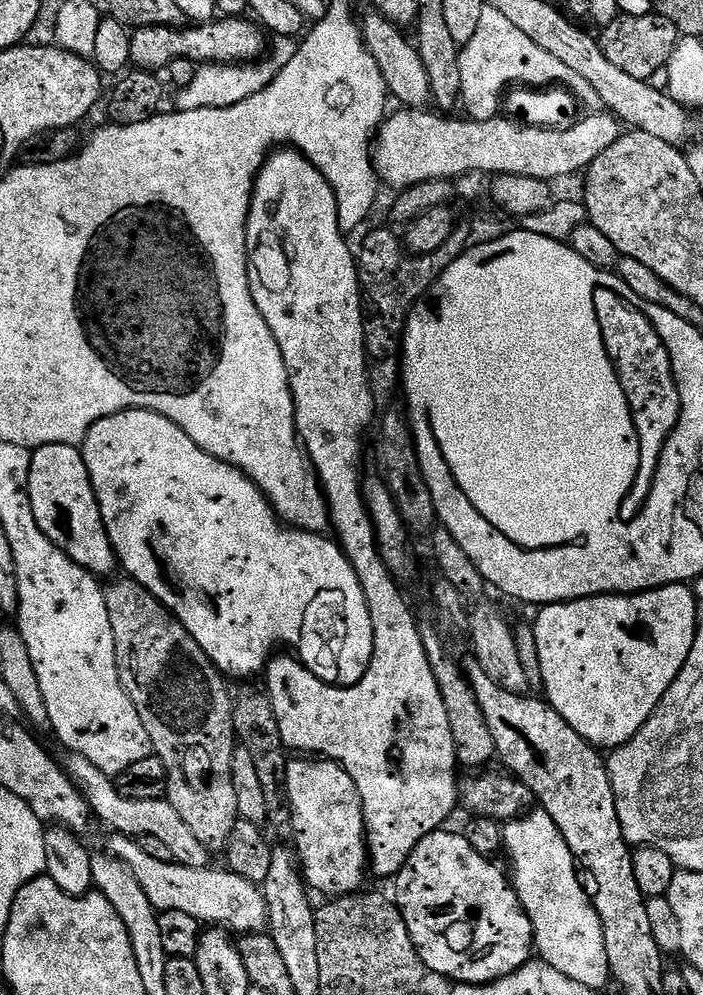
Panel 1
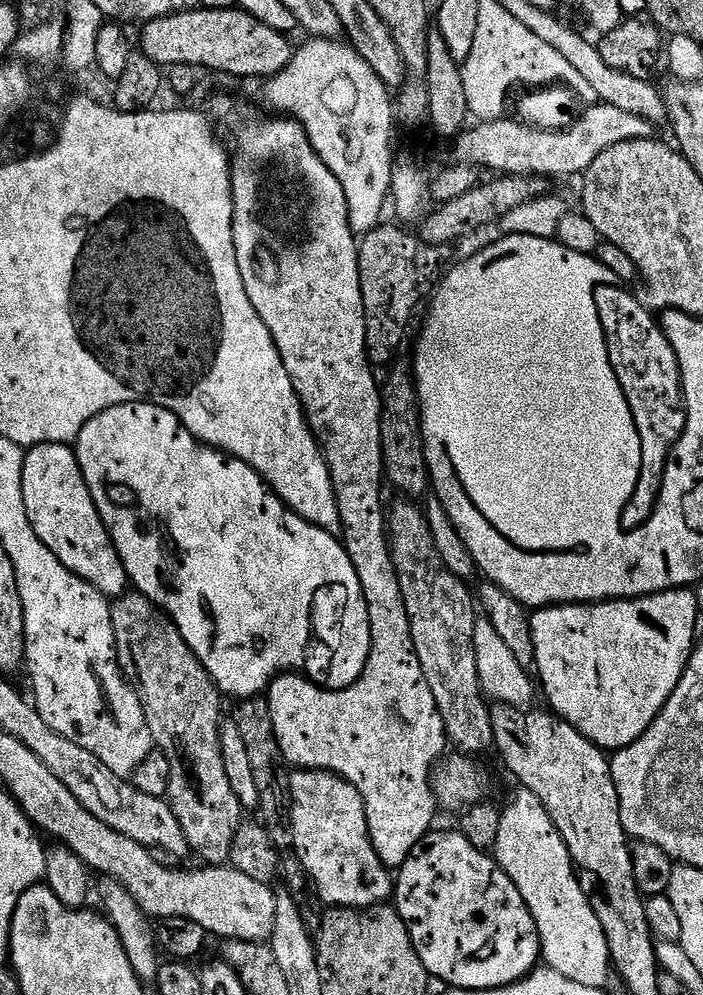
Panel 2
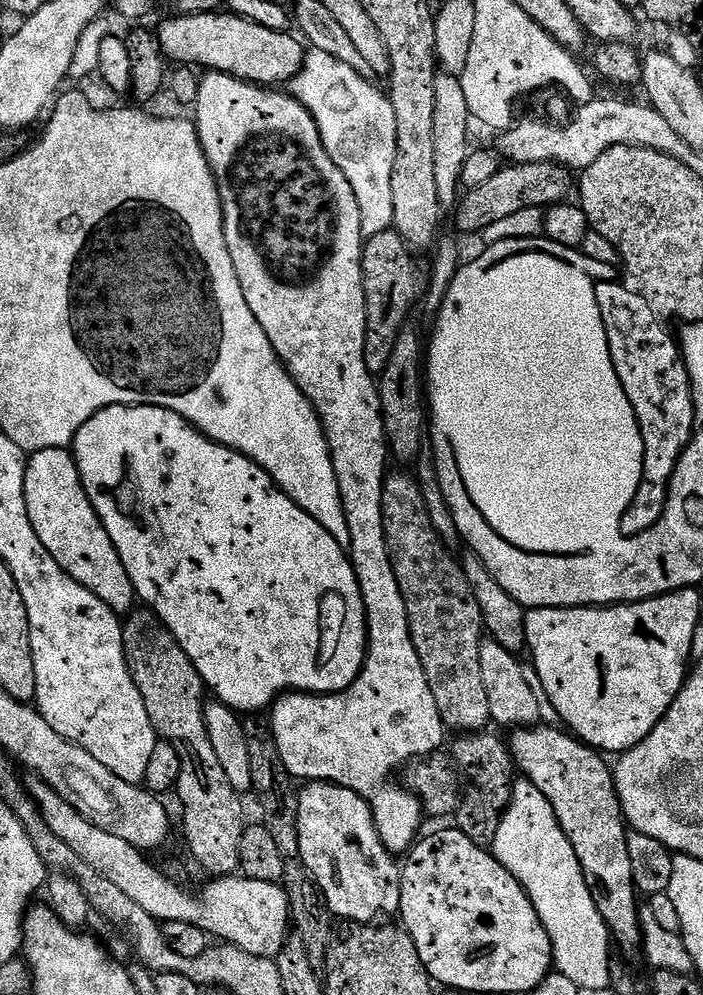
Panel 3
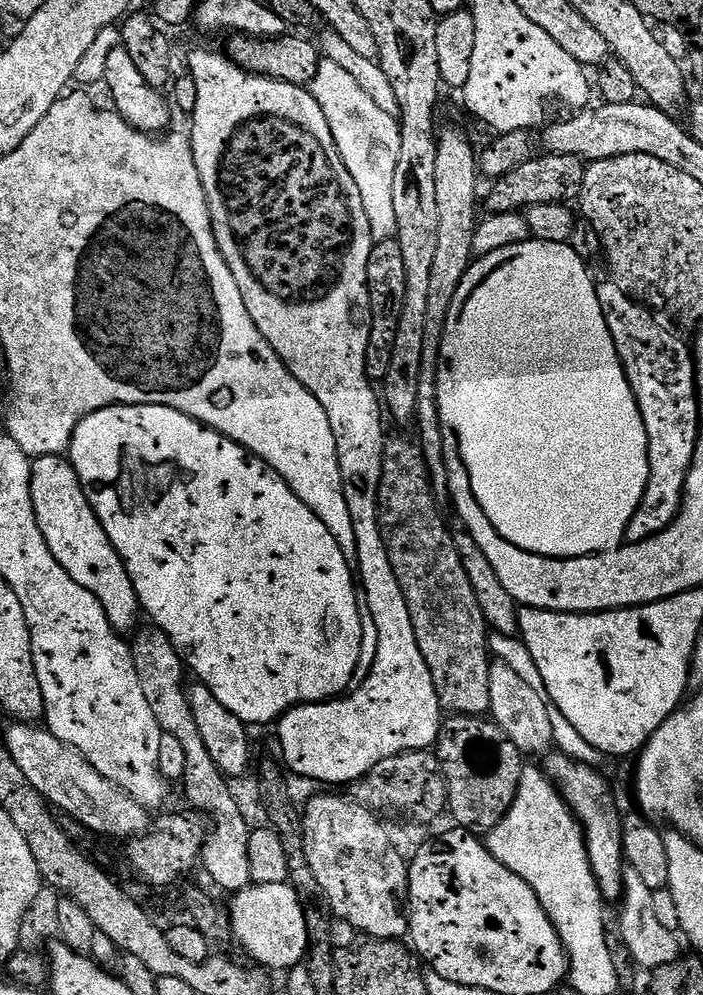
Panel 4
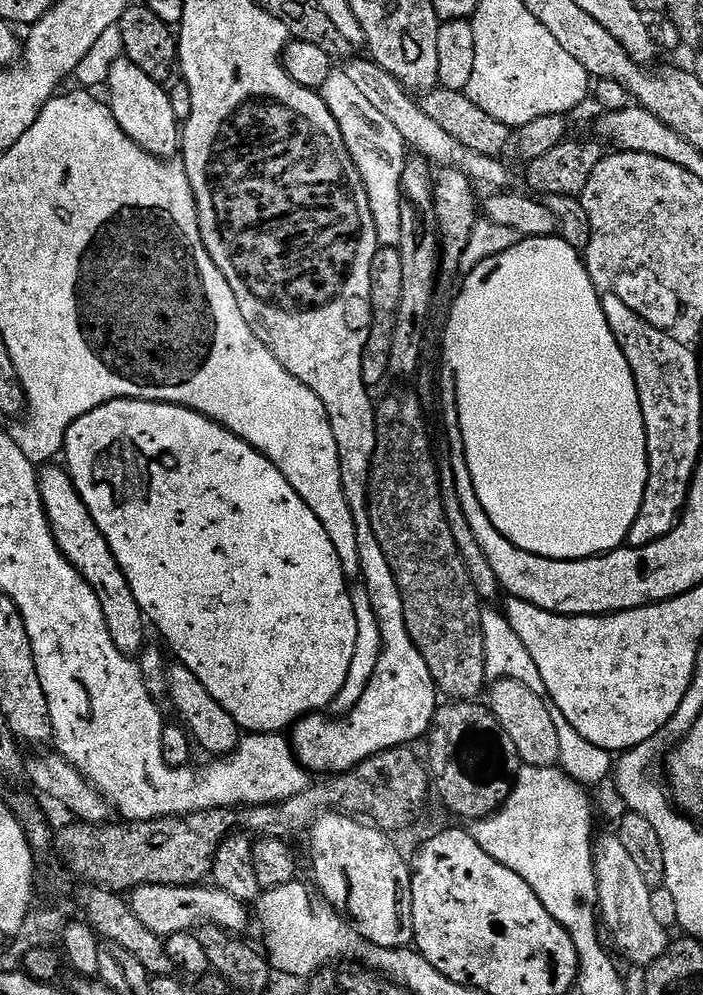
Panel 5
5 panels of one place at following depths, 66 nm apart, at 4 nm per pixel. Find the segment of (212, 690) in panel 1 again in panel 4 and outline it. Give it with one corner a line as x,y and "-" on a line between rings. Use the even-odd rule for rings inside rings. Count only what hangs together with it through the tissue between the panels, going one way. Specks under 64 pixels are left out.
144,626
131,637
130,647
134,666
138,670
138,682
142,682
142,694
146,694
146,702
150,702
150,710
154,710
154,718
158,722
161,733
166,736
178,738
182,742
182,747
186,754
186,774
182,781
184,792
188,795
188,800
197,813
203,814
210,821
210,835
204,841
204,851
202,853
202,869
227,894
235,894
249,887
252,884
250,878
250,856
246,854
248,845
248,834
250,824
244,821
244,812
240,809
240,804
236,801
234,793
228,789
229,781
223,772
214,766
214,758
210,758
210,750
206,750
206,742
202,742
202,734
198,734
198,722
194,722
194,714
190,710
186,683
186,665
176,652
176,647
170,642
170,638
161,628
155,626

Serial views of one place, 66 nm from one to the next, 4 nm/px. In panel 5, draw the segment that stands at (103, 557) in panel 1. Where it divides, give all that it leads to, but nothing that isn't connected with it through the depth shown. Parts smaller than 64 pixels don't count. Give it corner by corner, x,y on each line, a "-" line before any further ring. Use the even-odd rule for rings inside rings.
56,462
49,463
39,469
38,479
44,513
61,554
68,559
70,566
74,566
74,570
78,570
90,590
98,594
98,602
102,602
102,614
106,618
106,630
110,630
114,646
118,646
123,656
139,657
146,647
146,617
138,606
138,598
134,598
134,590
130,590
130,582
126,582
126,574
122,574
106,538
98,530
90,510
86,510
86,502
82,502
67,467

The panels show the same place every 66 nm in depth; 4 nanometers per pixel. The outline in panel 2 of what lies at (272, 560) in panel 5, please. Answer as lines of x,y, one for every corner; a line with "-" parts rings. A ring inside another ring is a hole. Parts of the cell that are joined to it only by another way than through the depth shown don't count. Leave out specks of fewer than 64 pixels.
130,402
119,404
110,410
102,410
86,426
82,426
80,437
74,441
76,457
82,466
82,474
86,478
86,486
90,486
90,494
94,498
94,506
98,506
98,514
122,558
122,566
126,566
126,574
131,587
140,592
162,612
168,613
170,619
178,626
182,638
186,638
186,646
194,650
194,654
206,666
210,678
225,697
256,698
267,693
269,684
281,674
292,674
308,660
308,647
312,644
312,607
323,588
336,588
336,612
340,620
348,624
348,629
336,640
336,649
332,652
332,669
328,672
327,683
333,689
351,688
364,672
364,661
368,659
372,649
372,623
368,617
368,604
364,601
364,591
358,582
358,574
350,562
348,552
337,537
326,534
316,524
306,522
293,508
288,508
274,495
268,483
263,480
246,462
229,456
202,444
190,430
170,410
157,404

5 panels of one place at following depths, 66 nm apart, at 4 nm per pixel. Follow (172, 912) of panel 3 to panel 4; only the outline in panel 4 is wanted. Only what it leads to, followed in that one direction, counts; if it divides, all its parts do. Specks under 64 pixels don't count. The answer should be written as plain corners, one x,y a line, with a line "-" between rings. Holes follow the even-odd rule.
252,884
235,893
231,900
232,905
227,905
226,911
232,922
235,943
240,943
256,959
253,961
259,967
273,973
283,973
305,963
308,955
308,927
300,896
291,884

